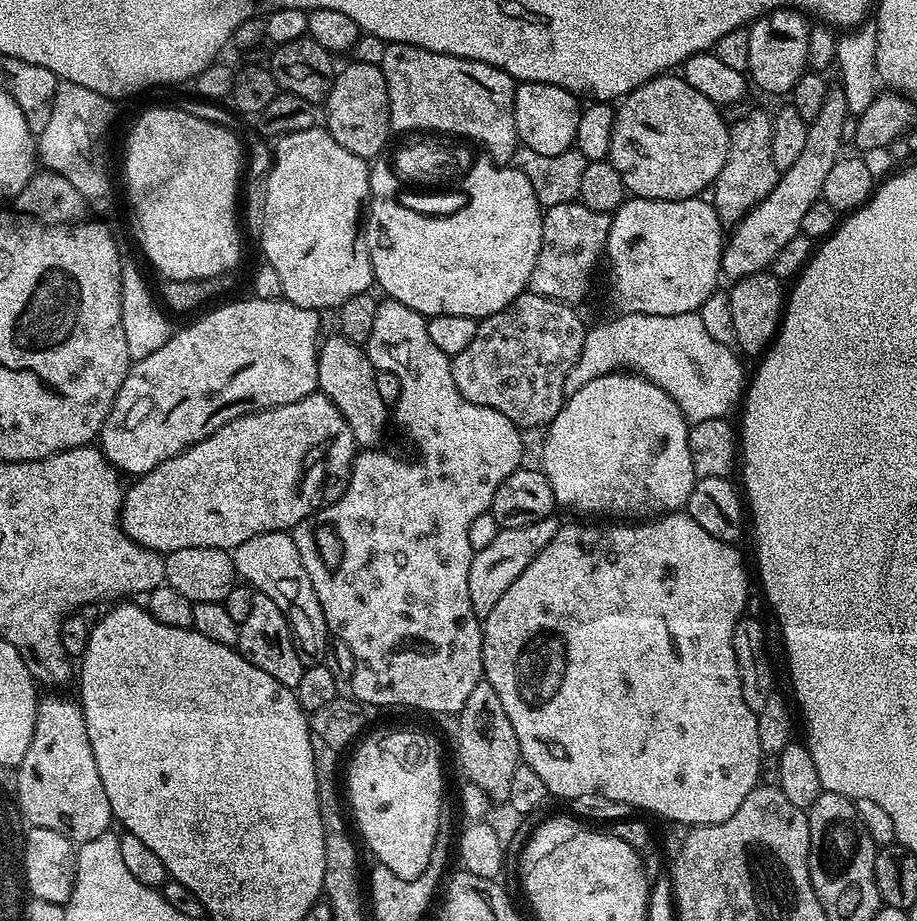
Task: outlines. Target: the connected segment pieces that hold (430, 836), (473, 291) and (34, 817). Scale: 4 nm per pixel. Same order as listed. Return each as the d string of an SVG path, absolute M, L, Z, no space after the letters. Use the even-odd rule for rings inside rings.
M404 728L401 732L376 732L373 736L365 735L363 739L355 745L352 761L348 764L348 792L346 788L346 800L352 803L352 812L350 808L350 816L360 827L359 839L368 843L368 848L377 856L378 864L382 867L389 867L394 870L395 874L402 879L416 879L424 870L427 869L427 863L430 862L431 851L434 850L435 838L439 832L439 826L442 823L440 817L440 803L444 800L444 768L440 765L440 752L436 749L436 744L424 732L411 732L410 729Z
M446 146L446 148L450 149L451 153L446 154L446 158L442 162L438 162L438 166L436 166L438 168L438 188L447 186L454 196L470 198L470 202L463 204L458 210L454 210L454 214L446 214L445 212L438 214L436 210L420 212L420 208L406 204L406 190L398 198L392 198L392 210L386 210L386 200L384 200L386 198L386 186L384 186L386 174L384 174L384 170L370 170L370 184L378 184L378 186L370 186L372 195L366 209L366 235L370 250L370 262L372 263L372 275L378 288L380 284L381 290L384 291L383 295L387 299L402 302L406 306L410 306L410 310L420 313L425 318L438 314L462 314L463 316L483 318L502 310L502 306L510 306L510 302L514 302L514 298L521 296L527 289L528 279L534 271L534 262L538 262L538 250L542 250L544 214L538 198L534 198L534 190L530 186L530 178L526 178L526 174L522 174L517 168L497 164L483 150L462 152L462 150L457 150L458 146Z
M44 699L37 703L34 738L30 740L30 750L26 750L26 758L22 758L15 771L18 782L15 803L19 815L24 815L31 827L58 830L58 834L77 846L106 834L113 827L110 798L106 798L106 786L102 786L102 774L98 774L98 762L94 762L90 734L86 732L84 711L80 709L79 703Z

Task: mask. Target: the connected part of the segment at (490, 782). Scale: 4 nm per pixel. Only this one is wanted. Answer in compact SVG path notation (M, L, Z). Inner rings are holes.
M481 682L474 686L470 698L466 698L466 706L458 714L460 720L456 724L456 756L460 759L460 768L465 772L467 783L480 787L492 802L507 801L510 794L510 777L521 764L518 734L514 734L514 726L510 726L510 718L506 718L506 710L502 707L494 686Z

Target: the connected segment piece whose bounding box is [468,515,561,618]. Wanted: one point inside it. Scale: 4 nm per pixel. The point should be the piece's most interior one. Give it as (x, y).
(495, 566)

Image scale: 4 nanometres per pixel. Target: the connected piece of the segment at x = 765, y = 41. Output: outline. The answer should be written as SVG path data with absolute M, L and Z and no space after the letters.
M775 8L767 16L759 16L748 28L750 62L747 75L751 83L764 92L780 96L791 93L798 78L808 68L808 29L810 20L805 13L794 8Z

